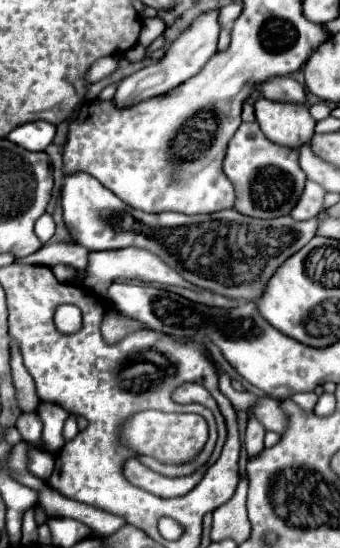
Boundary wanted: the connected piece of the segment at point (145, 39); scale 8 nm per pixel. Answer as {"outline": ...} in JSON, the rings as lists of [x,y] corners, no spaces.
{"outline":[[[155,16],[155,18],[145,18],[145,20],[143,20],[143,30],[141,30],[139,44],[147,48],[155,38],[159,38],[159,36],[163,34],[163,30],[165,30],[165,22],[163,22],[159,16]]]}

